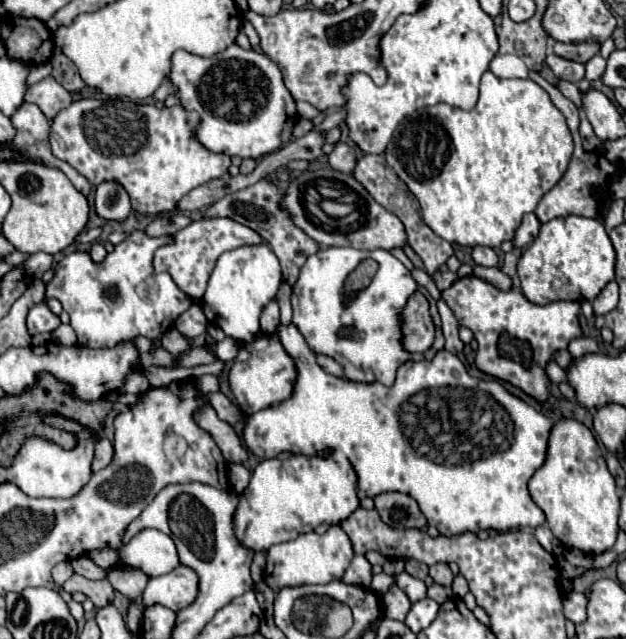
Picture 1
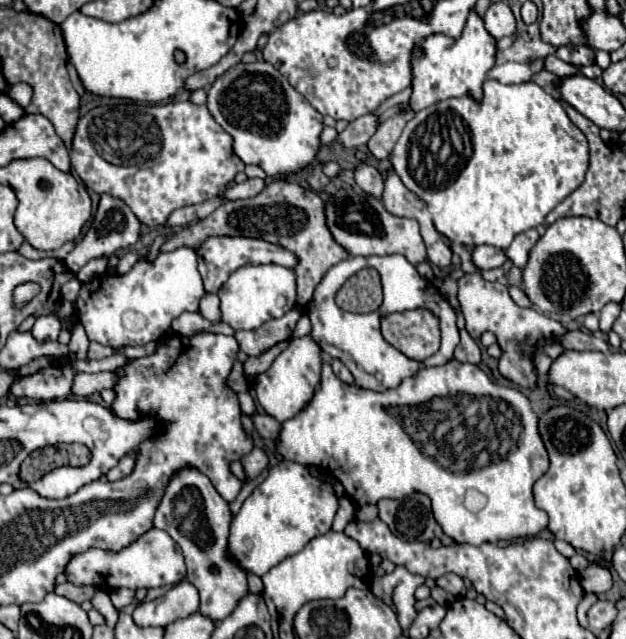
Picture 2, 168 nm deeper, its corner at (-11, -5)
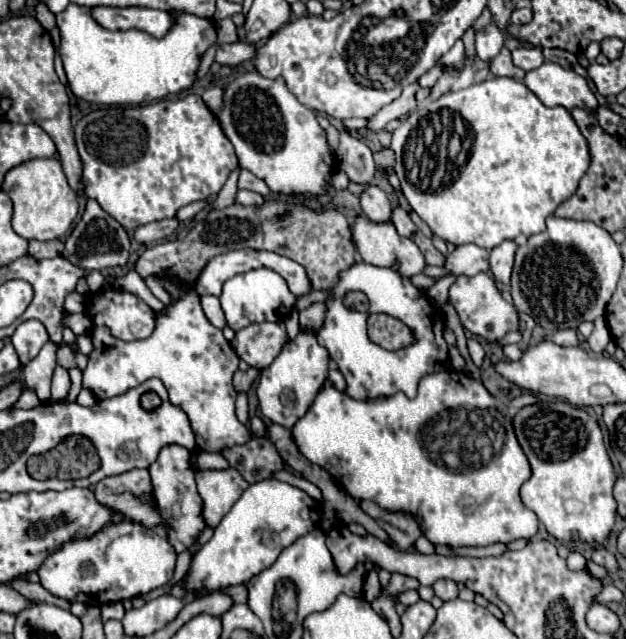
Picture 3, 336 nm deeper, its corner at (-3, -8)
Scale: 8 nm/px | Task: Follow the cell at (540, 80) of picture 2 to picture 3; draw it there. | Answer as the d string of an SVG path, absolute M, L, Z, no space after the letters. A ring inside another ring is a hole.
M506 47L492 59L490 71L492 71L492 75L496 75L496 77L512 77L512 79L516 79L516 81L522 81L522 79L524 79L524 73L526 73L524 69L516 67L516 65L512 63L512 55L510 55L510 51L508 51Z

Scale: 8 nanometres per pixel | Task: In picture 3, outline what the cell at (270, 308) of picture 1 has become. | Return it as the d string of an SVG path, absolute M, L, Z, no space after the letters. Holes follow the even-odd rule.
M282 321L276 323L260 323L256 325L258 337L252 339L246 329L240 329L232 339L232 347L240 359L244 359L250 367L264 369L268 367L274 357L280 353L282 345L286 343L286 327Z

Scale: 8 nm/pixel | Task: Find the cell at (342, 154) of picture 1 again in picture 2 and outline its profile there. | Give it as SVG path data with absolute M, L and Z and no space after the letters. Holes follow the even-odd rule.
M360 164L360 166L356 168L354 176L356 176L356 184L358 184L366 194L370 194L370 196L374 196L374 198L378 198L378 200L382 198L384 178L382 178L382 174L380 174L374 166L370 166L370 164Z

